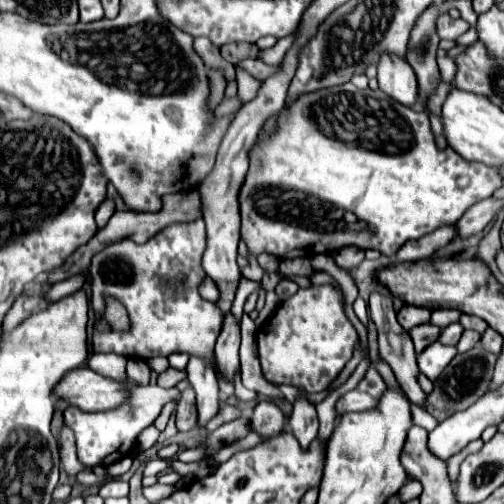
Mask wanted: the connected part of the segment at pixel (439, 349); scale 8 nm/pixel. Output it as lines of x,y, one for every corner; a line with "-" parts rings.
434,341
418,355
418,367
430,381
434,381
444,371
444,367
454,359
454,355
456,347
448,347
440,341

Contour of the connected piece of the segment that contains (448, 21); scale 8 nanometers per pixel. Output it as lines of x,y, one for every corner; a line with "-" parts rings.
440,13
436,19
436,31
440,35
440,39
456,39
462,33
468,31
468,23
464,19
452,19
448,13

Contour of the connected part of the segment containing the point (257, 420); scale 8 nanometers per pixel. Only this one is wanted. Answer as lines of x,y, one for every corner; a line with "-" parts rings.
266,399
254,407
254,415
250,423
256,433
270,439
270,437
276,437
284,429
284,413
272,399

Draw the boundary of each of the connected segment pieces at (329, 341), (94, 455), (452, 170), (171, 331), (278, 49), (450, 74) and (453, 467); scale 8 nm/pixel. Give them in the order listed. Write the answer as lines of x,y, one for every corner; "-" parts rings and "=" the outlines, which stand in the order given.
330,283
300,287
298,293
286,303
282,303
282,307
274,313
274,317
258,331
258,359
264,377
274,385
286,383
286,385
302,387
306,393
324,391
330,385
330,381
352,359
356,345
358,345
358,333
344,313
342,289
340,285
330,285
=
150,383
146,387
134,389
132,393
132,403
124,403
118,409
112,411
98,411
98,413
86,413
80,411
76,407
66,407
64,411
64,425
68,425
74,431
76,437
76,445
78,445
78,459
82,461
84,467
108,467
114,461
128,457
134,451
134,445
138,441
138,435
142,433
142,429
150,427
154,423
154,419
160,415
162,407
176,399
178,391
176,389
162,389
156,383
=
344,83
344,85
338,85
334,89
322,89
322,91
302,95
302,97
298,97
298,101
292,103
292,107
288,111
280,113
276,133
272,133
272,137
264,137
264,141
260,141
258,147
250,149
250,171
248,171
246,181
242,185
242,191
240,191
240,213
242,213
242,237
244,237
244,241
250,249
252,259
250,259
248,269
242,269
242,275
246,279
261,281
264,274
258,274
258,271
260,271
256,260
258,253
270,253
270,255
276,255
276,257
284,260
310,257
310,255
316,255
316,253
332,253
332,251
338,251
340,247
356,245
360,249
378,249
384,255
392,257
404,241
418,239
426,233
432,233
432,231
440,229
442,225
454,225
454,221
458,221
466,213
468,207
472,207
474,203
478,203
482,199
488,199
494,191
492,189
494,177
498,177
498,175
500,173
494,167
464,161
454,149
444,149
444,151
438,149
434,133
430,129
428,115
408,111
408,107
390,99
380,89
376,89
376,91
358,89
352,83
=
194,221
186,225
170,225
162,229
156,237
148,239
144,245
138,245
130,239
122,239
122,241
108,245
106,251
98,251
92,257
92,265
88,269
88,277
92,277
90,305
94,309
96,321
104,317
106,297
114,297
126,307
130,329
128,331
94,331
92,351
94,353
118,353
122,357
136,357
144,361
152,357
168,357
172,353
208,355
210,351
214,351
216,337
220,335
220,329
222,329
222,315
214,303
204,301
198,293
200,283
206,279
206,273
202,269
204,249
206,249
204,223
=
298,31
290,33
288,37
282,37
282,39
278,39
278,43
276,43
272,49
260,51
260,55
258,55
258,57
262,57
262,61
266,61
266,63
270,63
270,65
278,65
278,63
284,59
284,53
286,53
286,51
288,51
288,49
294,45
296,33
298,33
=
444,55
444,57
438,57
438,69
440,69
442,81
448,81
448,83
454,81
454,73
456,73
456,63
454,63
454,59
448,59
446,55
=
461,451
458,452
457,454
453,455
450,459
448,459
448,461
446,462
448,474
452,485
454,484
459,474
459,465
460,463
462,463
461,461
463,460
461,459
461,454

